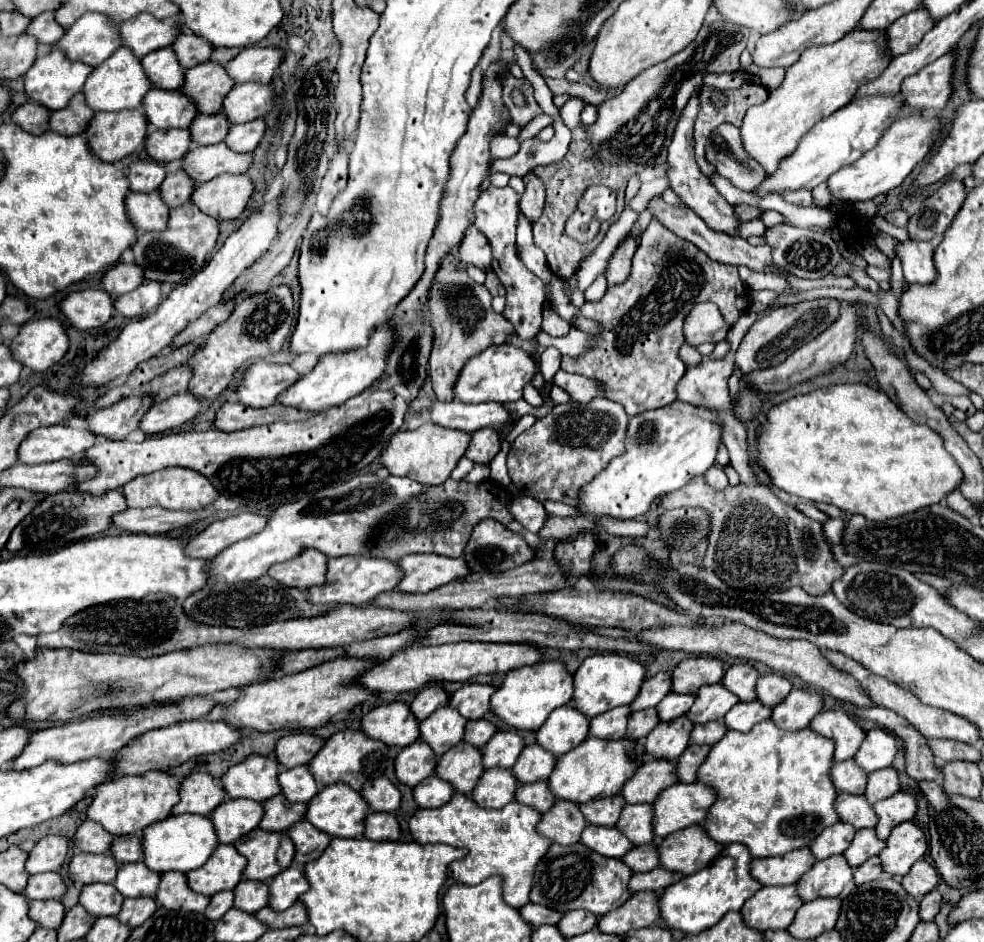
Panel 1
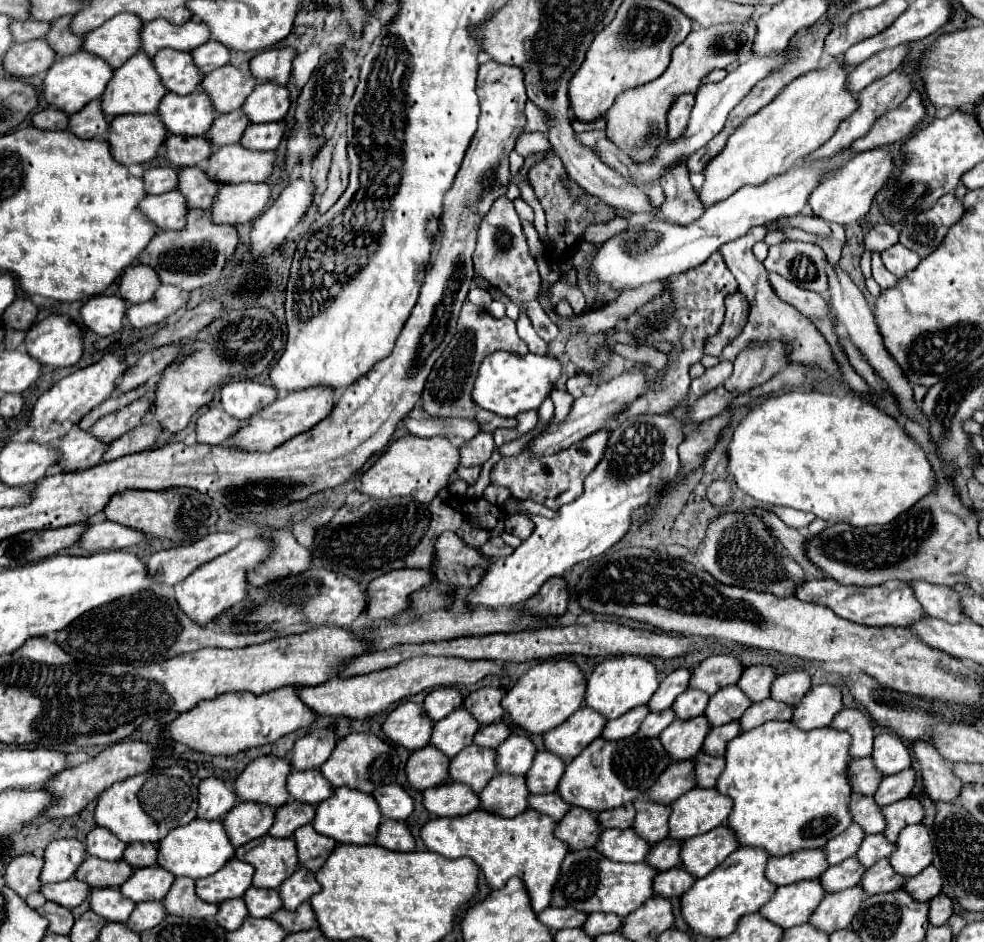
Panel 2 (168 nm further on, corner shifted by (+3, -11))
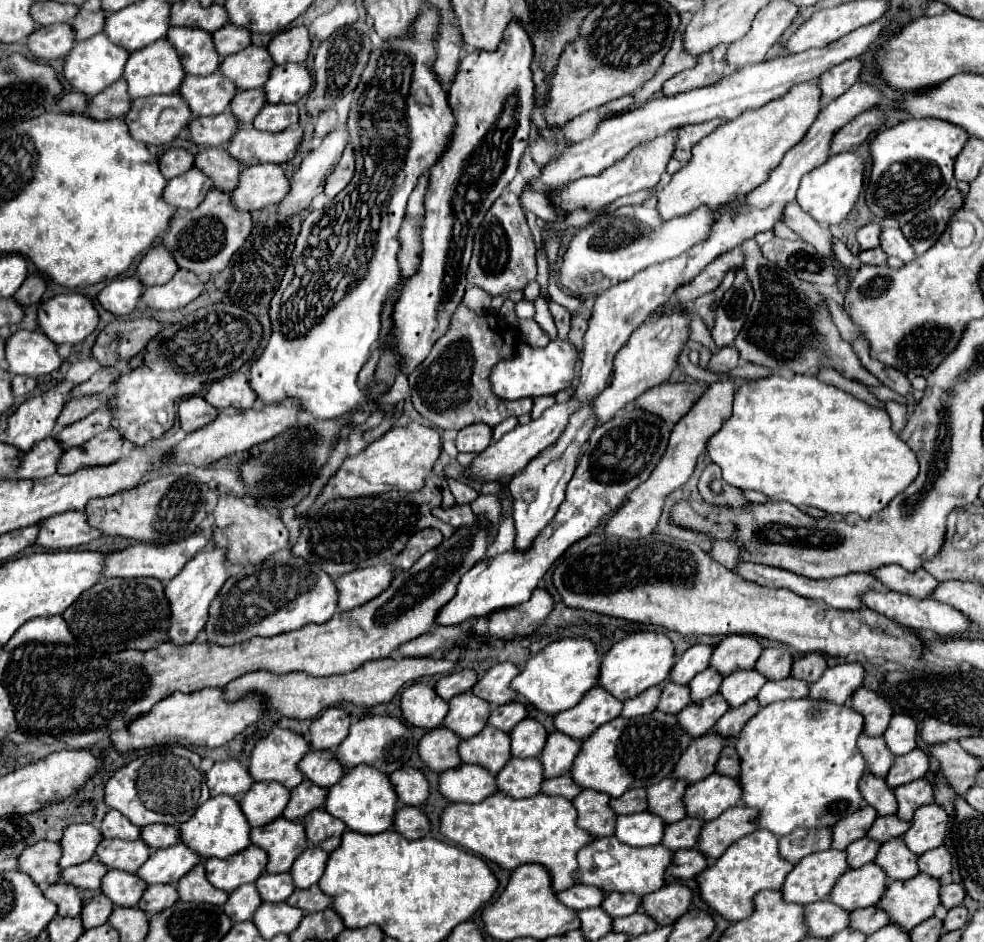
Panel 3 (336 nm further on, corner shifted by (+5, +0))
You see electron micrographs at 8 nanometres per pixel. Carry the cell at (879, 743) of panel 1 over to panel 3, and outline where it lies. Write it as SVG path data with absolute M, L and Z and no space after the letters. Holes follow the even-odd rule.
M894 714L890 720L890 726L884 734L886 744L890 746L890 752L896 756L902 756L916 748L916 720L908 714Z

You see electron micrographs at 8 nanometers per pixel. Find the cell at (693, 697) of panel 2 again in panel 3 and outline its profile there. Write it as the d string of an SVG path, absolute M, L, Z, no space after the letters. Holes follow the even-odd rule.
M710 666L706 672L700 672L700 674L694 676L694 678L690 680L690 684L688 684L688 686L690 686L690 696L692 696L692 700L698 702L698 700L704 700L704 698L716 694L718 688L720 688L720 684L722 684L722 680L724 680L724 676L722 676L718 670L714 670L712 666Z

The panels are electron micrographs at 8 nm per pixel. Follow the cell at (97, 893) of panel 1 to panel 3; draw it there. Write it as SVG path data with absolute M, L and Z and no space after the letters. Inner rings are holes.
M110 870L102 880L102 892L116 906L126 906L126 908L136 906L146 888L148 884L142 882L138 874L130 874L124 870Z

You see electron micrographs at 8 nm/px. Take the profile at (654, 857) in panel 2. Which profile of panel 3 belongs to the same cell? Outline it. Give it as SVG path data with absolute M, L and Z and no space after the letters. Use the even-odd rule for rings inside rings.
M686 816L680 822L668 824L666 832L664 832L662 844L668 846L674 852L682 850L682 848L694 848L698 844L698 836L700 836L700 830L702 830L704 822L706 820L702 820L702 818Z

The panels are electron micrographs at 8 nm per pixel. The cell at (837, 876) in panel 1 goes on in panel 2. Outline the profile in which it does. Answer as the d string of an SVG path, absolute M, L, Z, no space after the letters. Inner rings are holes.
M856 857L846 859L834 867L828 867L826 873L820 877L820 885L826 893L838 893L850 887L856 887L864 875L864 867L858 865Z

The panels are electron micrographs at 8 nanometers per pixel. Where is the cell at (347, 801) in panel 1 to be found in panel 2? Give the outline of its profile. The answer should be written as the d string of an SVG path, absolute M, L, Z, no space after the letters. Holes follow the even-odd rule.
M336 789L332 797L316 805L316 817L312 827L326 837L332 837L336 843L352 843L352 845L368 845L374 843L378 825L382 821L380 809L370 795L356 793L356 789Z

